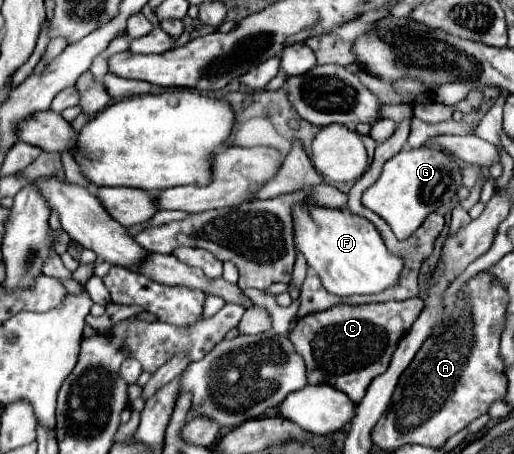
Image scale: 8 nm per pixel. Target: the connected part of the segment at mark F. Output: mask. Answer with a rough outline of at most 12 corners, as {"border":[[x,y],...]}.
{"border":[[295,207],[295,247],[333,295],[381,293],[403,259],[349,209]]}

